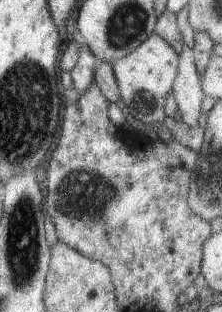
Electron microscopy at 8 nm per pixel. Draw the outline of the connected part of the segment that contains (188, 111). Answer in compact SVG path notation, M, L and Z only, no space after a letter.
M185 47L180 55L179 75L172 94L178 105L178 117L189 126L200 125L198 119L202 115L202 101L206 92L193 49Z

